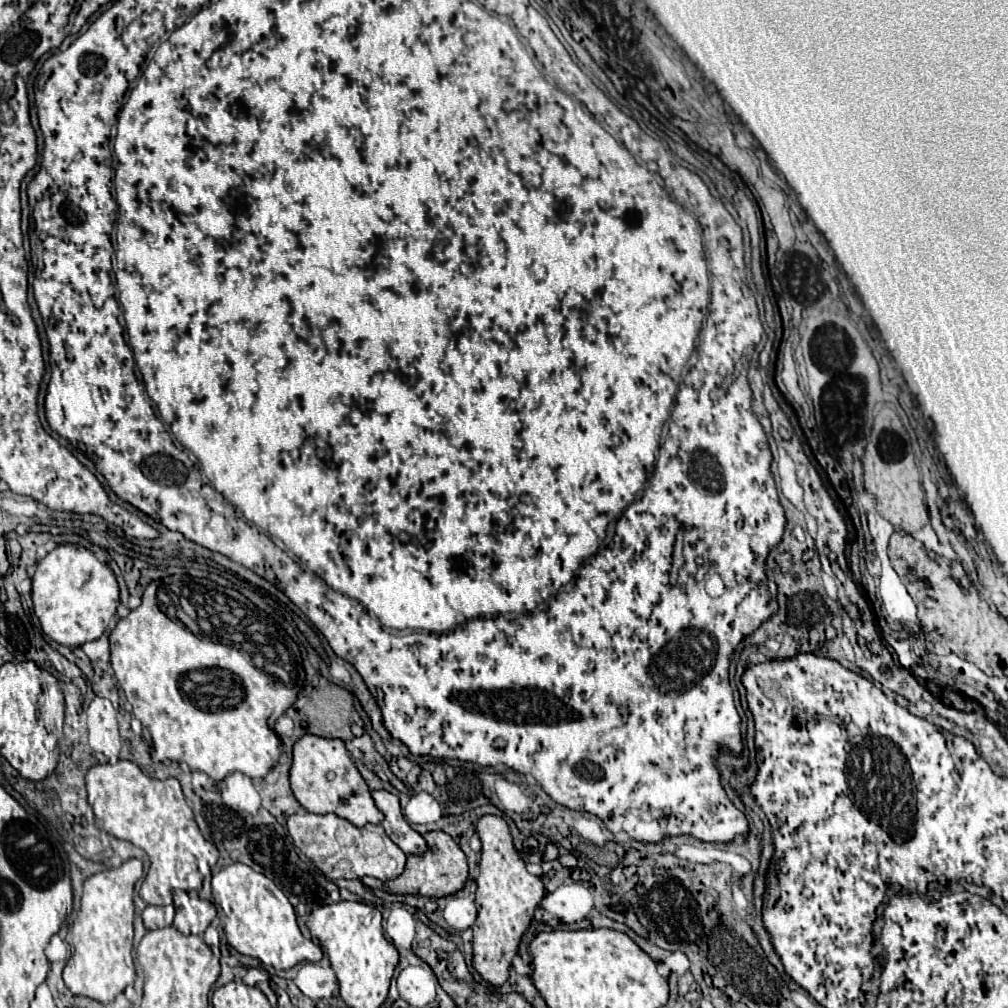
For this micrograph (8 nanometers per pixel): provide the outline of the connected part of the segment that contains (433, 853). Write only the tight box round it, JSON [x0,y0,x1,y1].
[361,831,469,897]

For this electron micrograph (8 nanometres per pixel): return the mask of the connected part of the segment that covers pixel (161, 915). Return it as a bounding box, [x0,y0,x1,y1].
[141,904,175,929]

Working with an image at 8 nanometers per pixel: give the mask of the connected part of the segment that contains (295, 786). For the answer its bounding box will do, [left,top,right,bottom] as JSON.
[291,735,383,827]

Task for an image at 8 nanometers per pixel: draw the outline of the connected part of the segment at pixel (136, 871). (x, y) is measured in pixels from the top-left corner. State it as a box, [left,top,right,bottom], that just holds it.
[63,859,143,1003]

